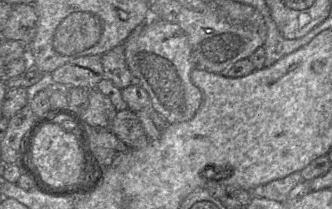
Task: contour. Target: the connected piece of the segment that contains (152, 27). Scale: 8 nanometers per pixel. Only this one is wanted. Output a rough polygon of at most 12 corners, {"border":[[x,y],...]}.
{"border":[[150,17],[123,43],[131,73],[168,124],[188,121],[203,94],[189,40]]}

